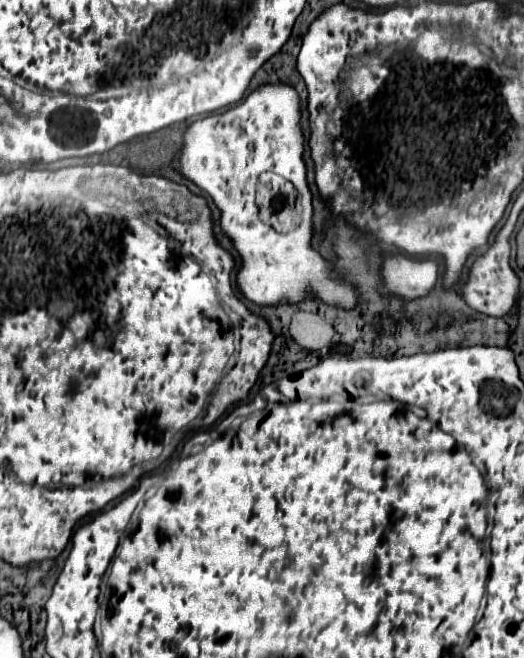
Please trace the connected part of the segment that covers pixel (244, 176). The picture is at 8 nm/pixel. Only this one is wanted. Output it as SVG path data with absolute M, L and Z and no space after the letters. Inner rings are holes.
M259 86L241 104L227 112L199 118L187 128L181 172L203 188L221 210L221 228L233 240L243 258L243 268L237 274L237 280L245 298L255 304L297 304L307 296L319 296L327 304L351 308L359 300L357 292L335 278L321 254L309 246L313 208L301 158L303 134L299 118L299 96L291 86ZM255 184L259 208L255 206ZM293 186L301 194L303 214Z

